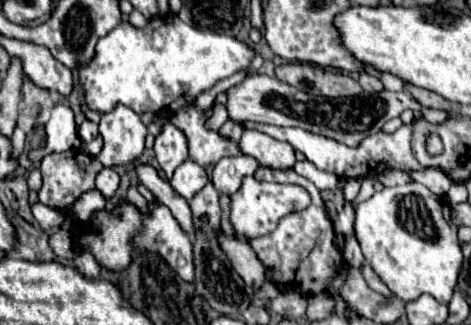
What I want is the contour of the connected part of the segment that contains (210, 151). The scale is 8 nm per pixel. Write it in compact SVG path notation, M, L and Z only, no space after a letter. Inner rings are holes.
M187 105L173 115L173 125L181 129L187 137L191 161L195 161L201 167L207 167L207 165L215 165L223 157L239 155L237 143L219 137L217 131L205 129L203 123L205 123L203 111L199 111L195 105Z

